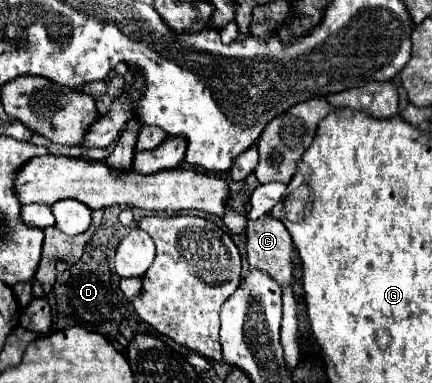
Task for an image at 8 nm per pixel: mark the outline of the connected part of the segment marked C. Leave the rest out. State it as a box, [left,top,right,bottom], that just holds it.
[247,215,293,283]

